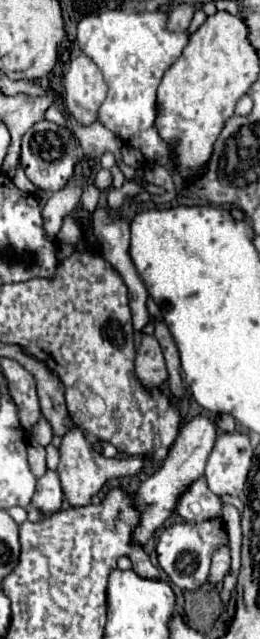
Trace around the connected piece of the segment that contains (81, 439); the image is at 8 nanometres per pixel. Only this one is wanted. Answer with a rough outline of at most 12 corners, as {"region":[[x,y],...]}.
{"region":[[82,428],[62,438],[58,476],[70,508],[88,506],[144,458],[98,456]]}

